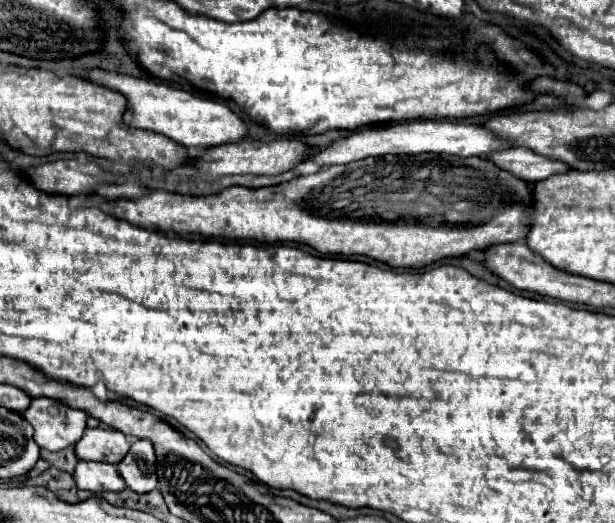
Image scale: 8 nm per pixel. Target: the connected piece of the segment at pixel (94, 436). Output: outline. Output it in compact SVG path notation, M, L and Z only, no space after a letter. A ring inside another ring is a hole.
M96 427L86 429L82 439L76 443L76 455L84 461L104 461L104 463L120 463L124 455L130 451L132 441L124 437L124 433Z

